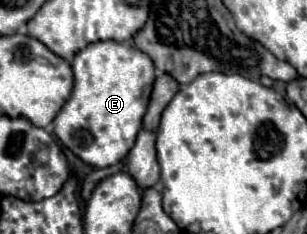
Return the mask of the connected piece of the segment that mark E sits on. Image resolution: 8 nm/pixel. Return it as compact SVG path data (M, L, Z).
M97 41L81 49L71 67L75 85L69 101L53 119L53 133L85 163L93 167L111 167L123 161L135 145L151 97L155 65L143 51L129 43Z

